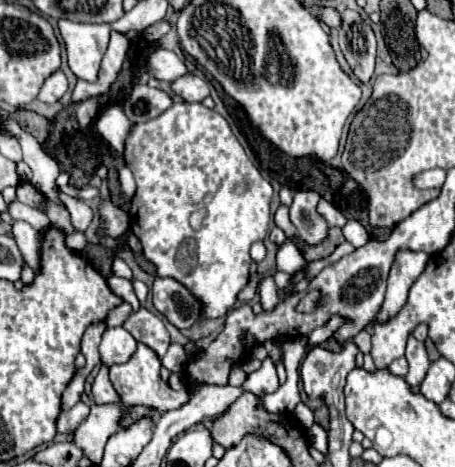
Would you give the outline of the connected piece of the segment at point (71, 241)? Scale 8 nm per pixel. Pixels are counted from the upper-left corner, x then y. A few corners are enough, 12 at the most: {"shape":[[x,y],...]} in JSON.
{"shape":[[72,232],[66,244],[72,250],[84,250],[86,234]]}

